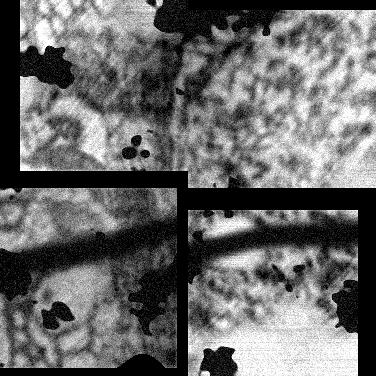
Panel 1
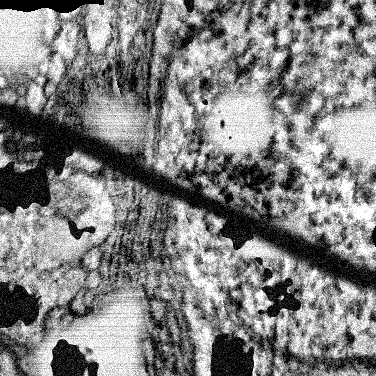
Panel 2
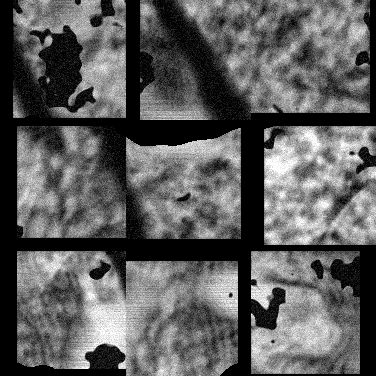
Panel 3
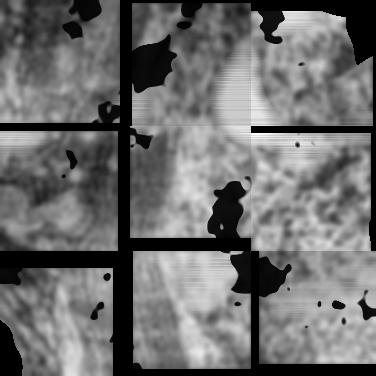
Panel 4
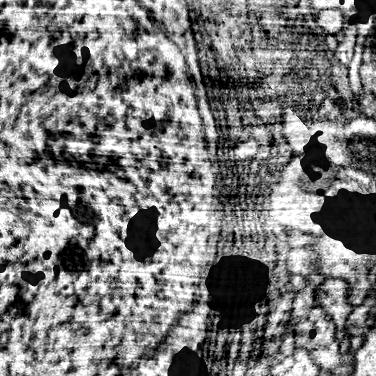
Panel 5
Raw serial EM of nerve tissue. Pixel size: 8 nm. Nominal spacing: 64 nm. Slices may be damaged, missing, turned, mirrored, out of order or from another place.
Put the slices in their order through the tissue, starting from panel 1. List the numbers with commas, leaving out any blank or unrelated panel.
1, 2, 5, 3, 4

